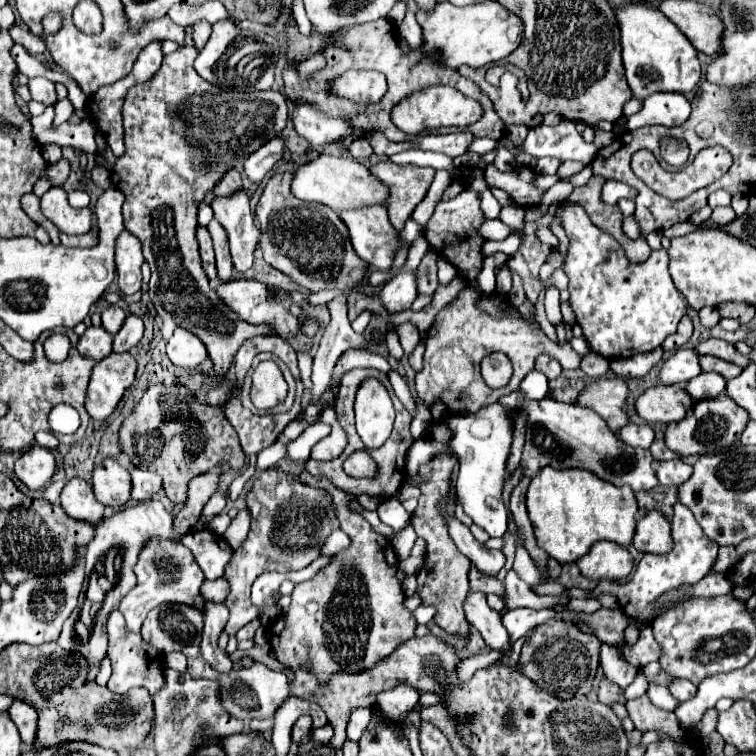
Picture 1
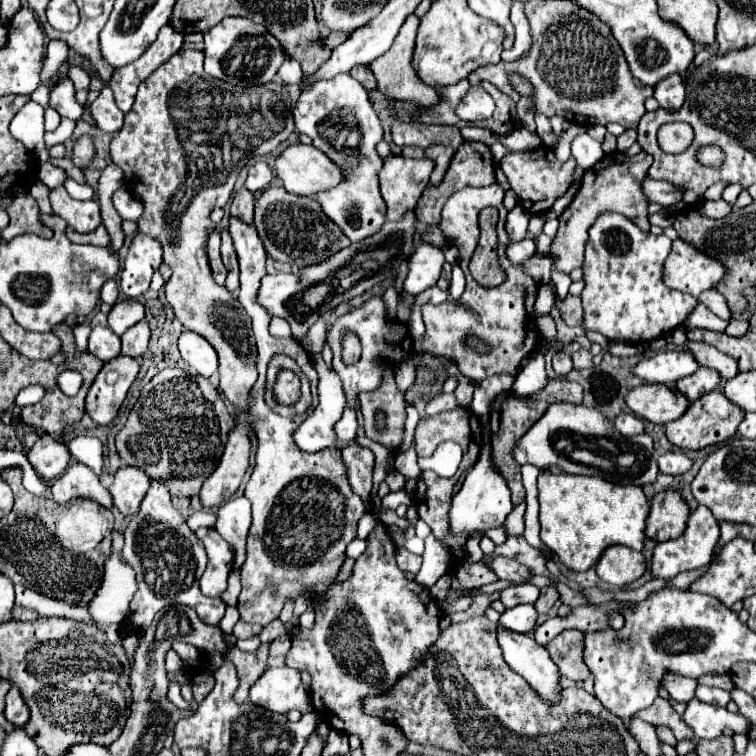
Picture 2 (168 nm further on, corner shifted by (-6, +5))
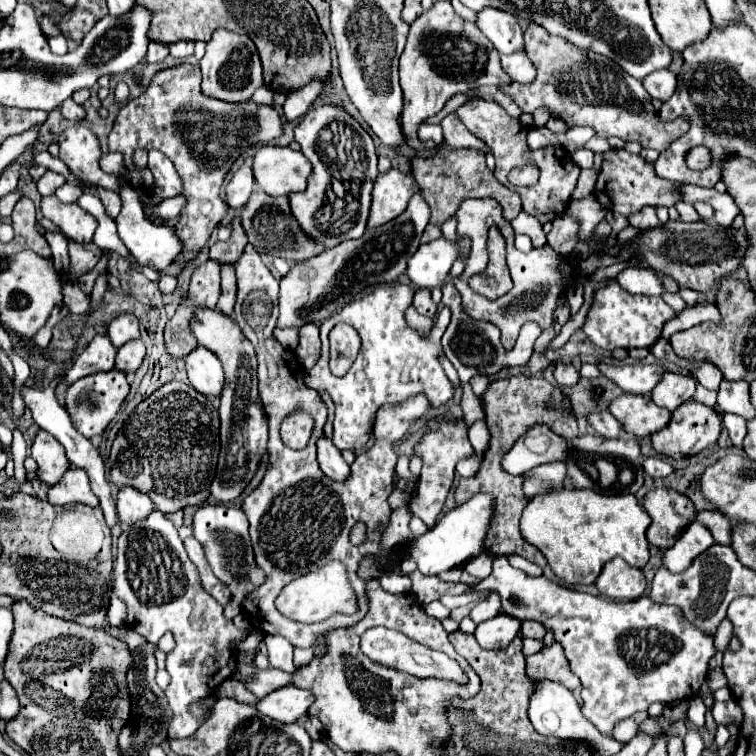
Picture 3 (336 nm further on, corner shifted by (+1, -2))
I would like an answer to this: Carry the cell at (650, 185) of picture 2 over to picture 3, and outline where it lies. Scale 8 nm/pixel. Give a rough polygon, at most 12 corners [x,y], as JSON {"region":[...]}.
{"region":[[685,184],[687,202],[703,200],[715,208],[723,228],[739,214],[735,200],[715,188]]}

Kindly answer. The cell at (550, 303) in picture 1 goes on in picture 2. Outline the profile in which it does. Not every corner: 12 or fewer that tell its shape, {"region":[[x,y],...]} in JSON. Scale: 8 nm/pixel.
{"region":[[608,155],[588,169],[560,215],[554,267],[584,261],[588,229],[614,211],[650,233],[641,191],[653,156]]}

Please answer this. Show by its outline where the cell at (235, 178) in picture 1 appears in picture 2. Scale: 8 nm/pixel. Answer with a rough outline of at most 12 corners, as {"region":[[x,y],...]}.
{"region":[[242,187],[234,193],[230,213],[252,223],[254,195]]}

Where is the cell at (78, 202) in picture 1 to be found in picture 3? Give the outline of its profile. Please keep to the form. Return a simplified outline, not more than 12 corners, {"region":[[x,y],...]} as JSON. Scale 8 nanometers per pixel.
{"region":[[63,184],[55,196],[61,202],[77,202],[81,188]]}

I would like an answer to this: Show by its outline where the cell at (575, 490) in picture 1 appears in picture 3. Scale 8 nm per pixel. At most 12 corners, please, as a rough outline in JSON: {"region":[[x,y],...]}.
{"region":[[633,494],[535,496],[519,530],[567,584],[649,560]]}

